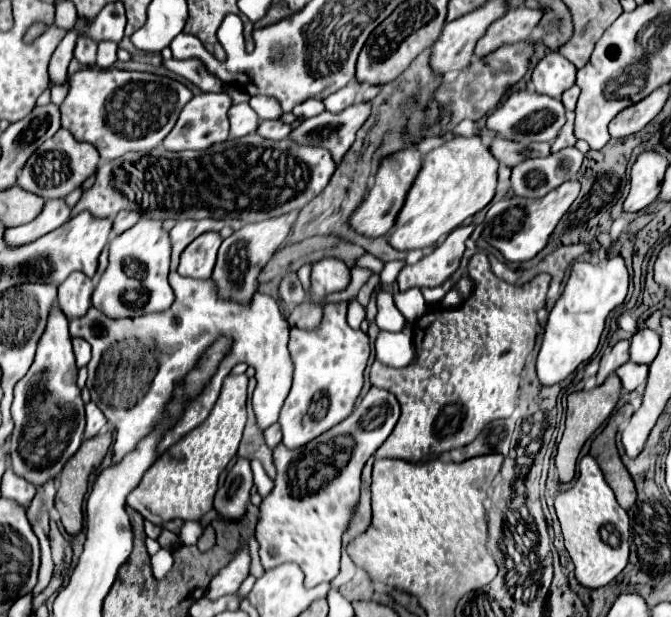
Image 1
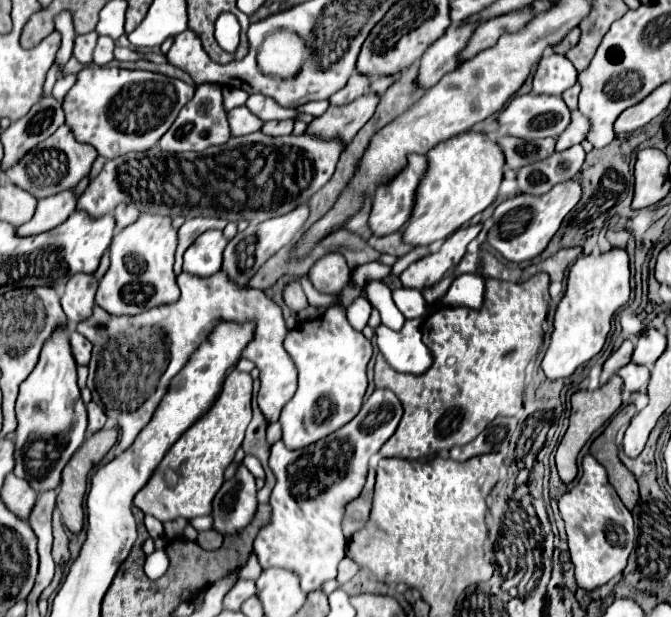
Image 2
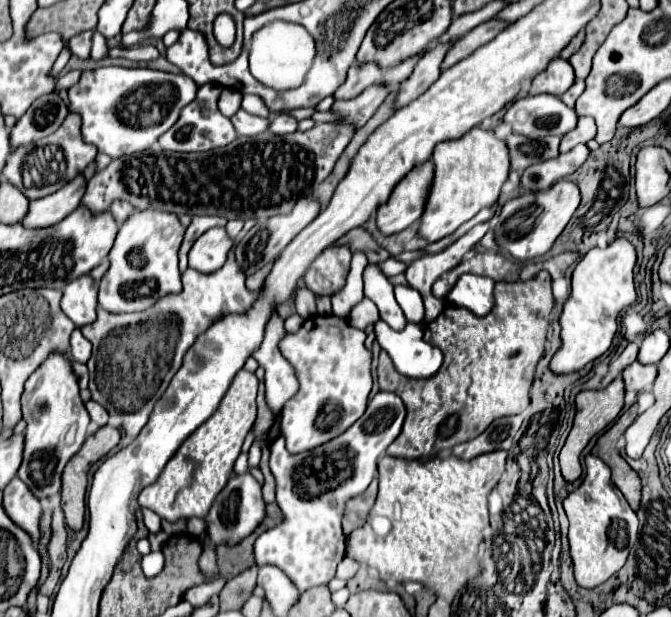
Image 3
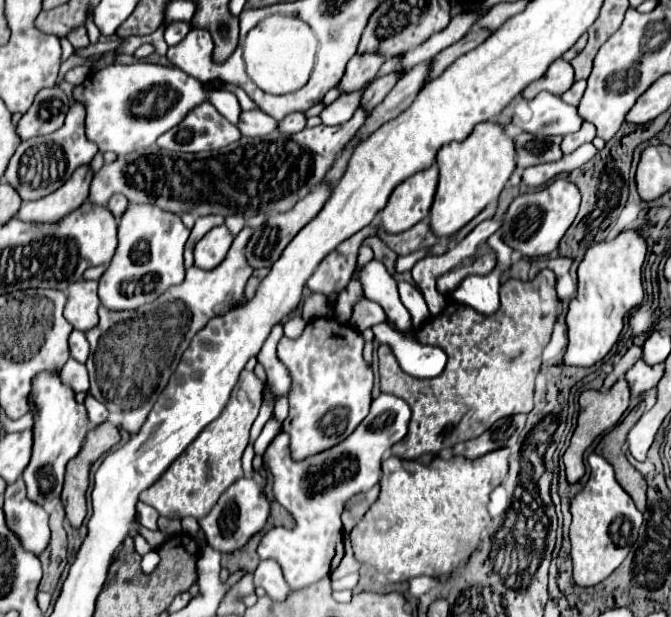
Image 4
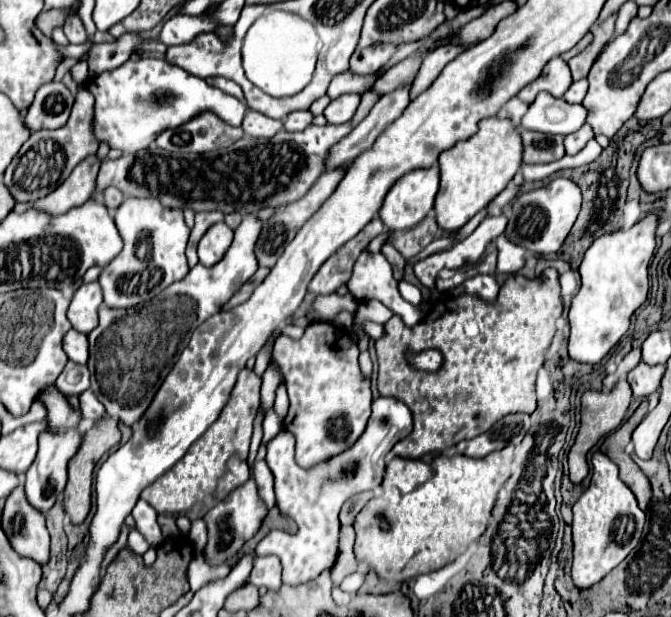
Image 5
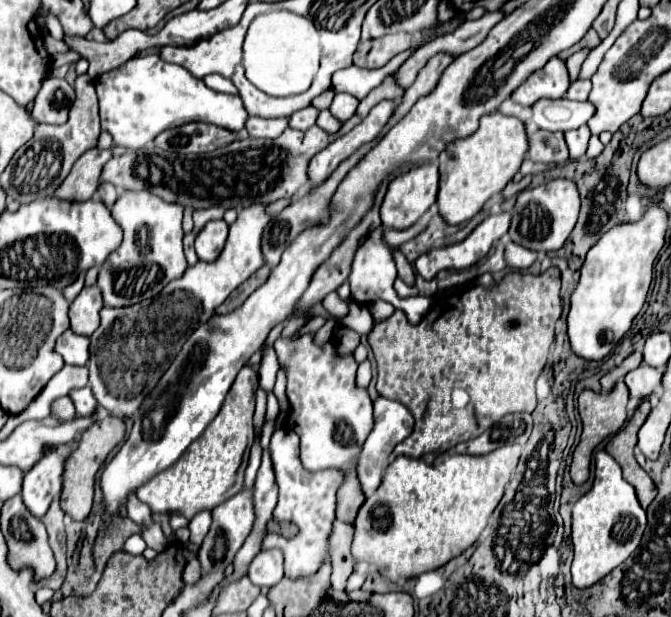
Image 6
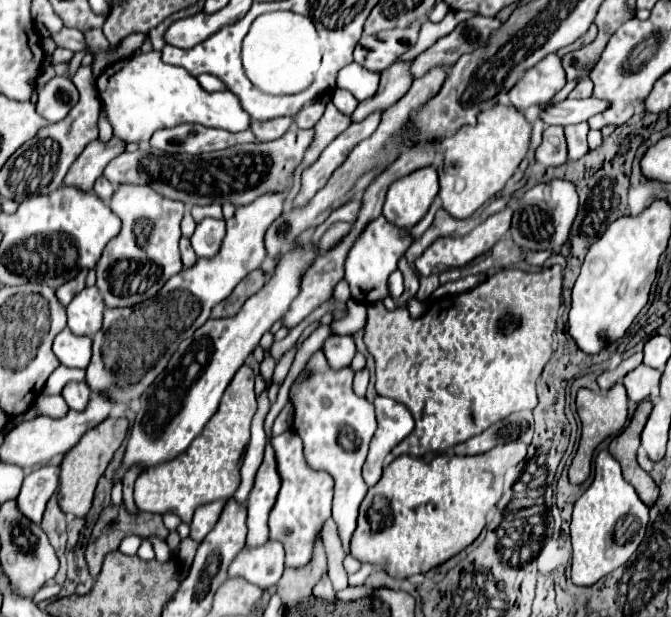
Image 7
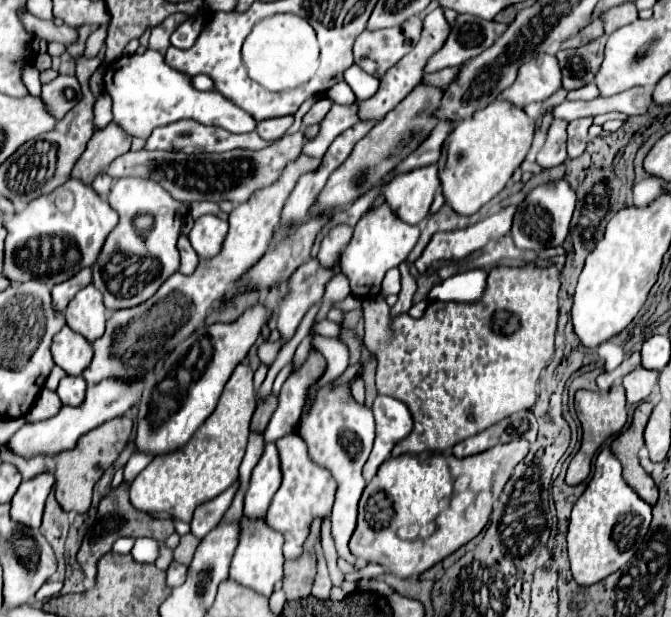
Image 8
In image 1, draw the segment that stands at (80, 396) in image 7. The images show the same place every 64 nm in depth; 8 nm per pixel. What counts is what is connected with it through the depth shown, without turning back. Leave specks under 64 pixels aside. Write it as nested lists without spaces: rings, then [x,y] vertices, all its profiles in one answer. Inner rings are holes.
[[[94,402],[86,404],[86,430],[84,430],[84,440],[94,438],[106,424],[104,414],[100,412],[100,408]]]

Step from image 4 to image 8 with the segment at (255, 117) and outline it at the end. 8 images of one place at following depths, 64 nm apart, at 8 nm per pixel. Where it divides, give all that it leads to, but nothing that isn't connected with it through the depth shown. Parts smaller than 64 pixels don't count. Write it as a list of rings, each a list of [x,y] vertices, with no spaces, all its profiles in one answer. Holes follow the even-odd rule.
[[[280,116],[280,118],[270,118],[262,120],[256,124],[256,132],[260,134],[262,140],[278,140],[286,130],[292,126],[294,116]]]

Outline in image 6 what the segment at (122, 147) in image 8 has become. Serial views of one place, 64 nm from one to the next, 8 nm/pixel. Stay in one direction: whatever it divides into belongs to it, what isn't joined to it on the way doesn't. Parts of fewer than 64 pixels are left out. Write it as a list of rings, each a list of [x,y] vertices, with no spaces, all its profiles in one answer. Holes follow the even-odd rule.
[[[88,150],[78,158],[72,172],[66,176],[66,180],[58,186],[58,190],[52,194],[58,200],[68,202],[84,202],[94,196],[94,192],[100,186],[100,170],[102,166],[112,158],[110,150]]]

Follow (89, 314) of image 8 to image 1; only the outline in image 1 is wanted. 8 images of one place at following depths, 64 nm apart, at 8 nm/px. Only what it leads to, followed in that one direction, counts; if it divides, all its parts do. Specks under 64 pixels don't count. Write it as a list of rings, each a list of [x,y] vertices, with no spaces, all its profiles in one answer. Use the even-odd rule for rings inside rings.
[[[72,272],[58,286],[58,304],[68,318],[78,318],[80,314],[86,314],[86,310],[90,308],[92,292],[94,282],[82,272]]]

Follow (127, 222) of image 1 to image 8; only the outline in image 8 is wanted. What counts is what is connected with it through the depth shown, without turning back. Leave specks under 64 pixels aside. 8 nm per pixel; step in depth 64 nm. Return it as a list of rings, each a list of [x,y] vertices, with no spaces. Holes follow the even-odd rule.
[[[98,174],[96,180],[92,182],[92,188],[96,190],[96,194],[98,194],[100,198],[106,200],[108,194],[110,194],[110,190],[112,190],[112,182],[114,182],[114,180],[112,180],[108,174]]]

